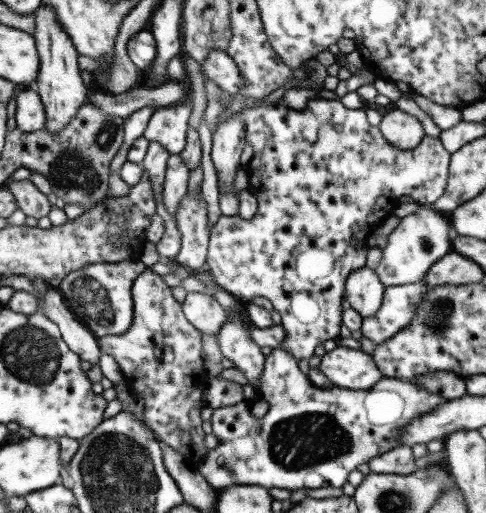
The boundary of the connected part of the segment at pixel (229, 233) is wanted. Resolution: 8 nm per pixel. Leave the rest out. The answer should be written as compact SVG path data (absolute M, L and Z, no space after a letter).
M319 97L307 99L305 107L302 108L303 113L287 113L287 109L263 109L263 105L241 110L241 117L243 117L243 123L245 123L245 141L251 145L253 151L246 166L248 169L248 187L246 190L255 196L257 211L249 220L240 219L238 216L227 218L221 214L217 223L210 229L205 257L213 282L231 296L244 301L250 301L254 297L264 297L271 302L273 310L277 311L280 316L280 325L283 328L283 341L279 343L279 348L285 350L297 361L309 359L313 355L313 350L326 339L336 340L339 337L342 311L340 298L345 293L345 280L347 280L349 272L364 266L365 255L367 255L368 250L366 243L368 236L373 234L382 219L393 213L401 197L407 197L410 201L420 205L433 204L439 197L442 197L446 187L450 161L450 156L441 142L431 136L423 136L423 139L413 149L399 150L395 148L383 138L378 127L373 127L367 123L364 108L347 111L341 102L319 99Z

